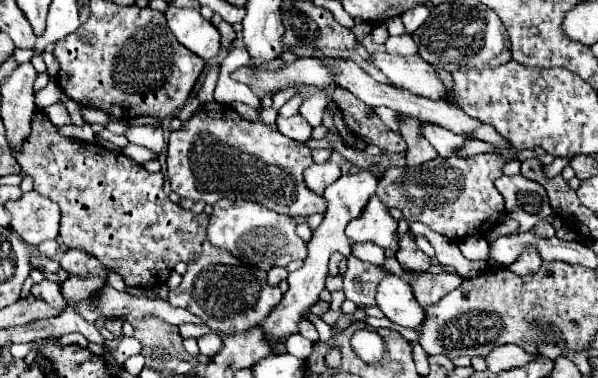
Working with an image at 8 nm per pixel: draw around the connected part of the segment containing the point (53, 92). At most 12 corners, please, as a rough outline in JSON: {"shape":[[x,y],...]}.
{"shape":[[51,79],[45,89],[35,93],[37,109],[57,101],[63,103],[63,91]]}

